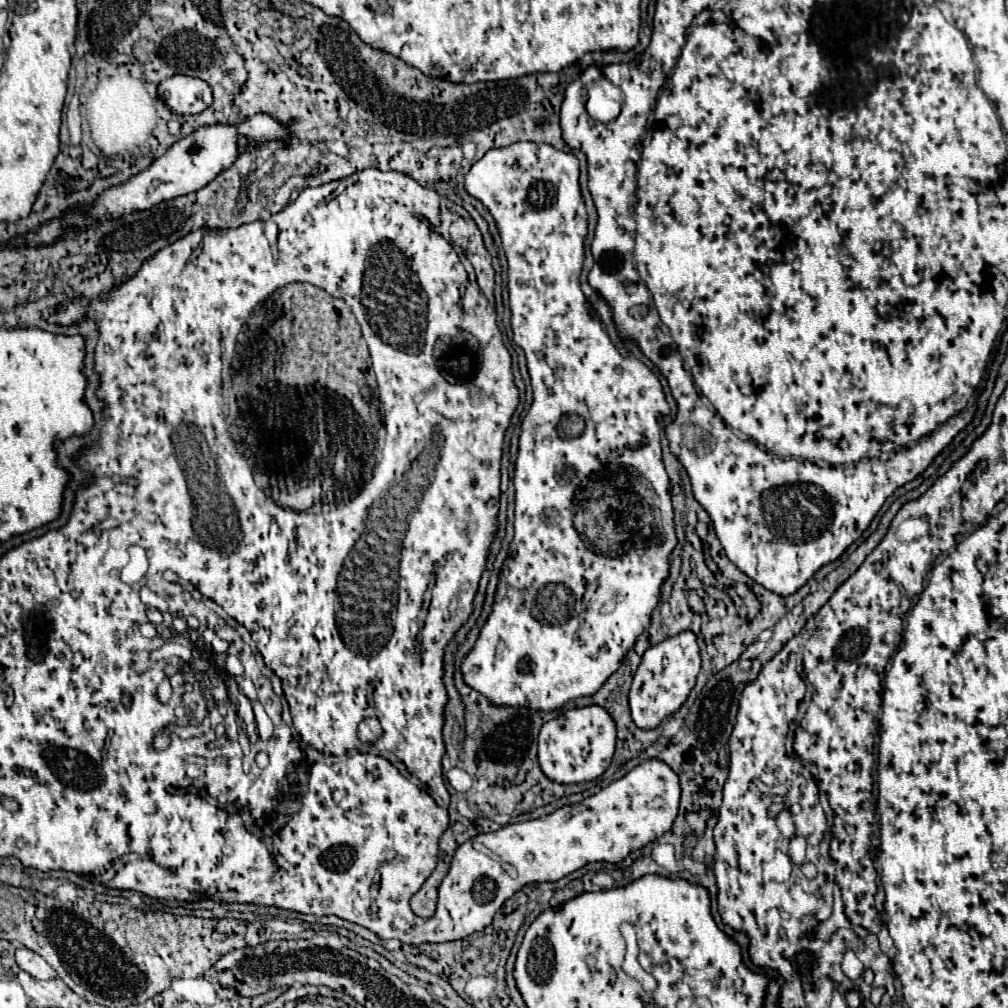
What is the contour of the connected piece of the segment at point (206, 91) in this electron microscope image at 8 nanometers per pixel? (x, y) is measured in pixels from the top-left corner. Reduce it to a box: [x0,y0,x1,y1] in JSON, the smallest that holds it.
[157,75,213,115]

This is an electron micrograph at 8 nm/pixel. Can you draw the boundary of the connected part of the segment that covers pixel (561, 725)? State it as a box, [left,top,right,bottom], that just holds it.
[539,705,617,783]

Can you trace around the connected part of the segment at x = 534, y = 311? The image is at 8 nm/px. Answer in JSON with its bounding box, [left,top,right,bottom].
[463,143,677,711]

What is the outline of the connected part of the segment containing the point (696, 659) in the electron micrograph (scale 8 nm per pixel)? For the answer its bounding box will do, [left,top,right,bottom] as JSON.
[629,631,701,729]

